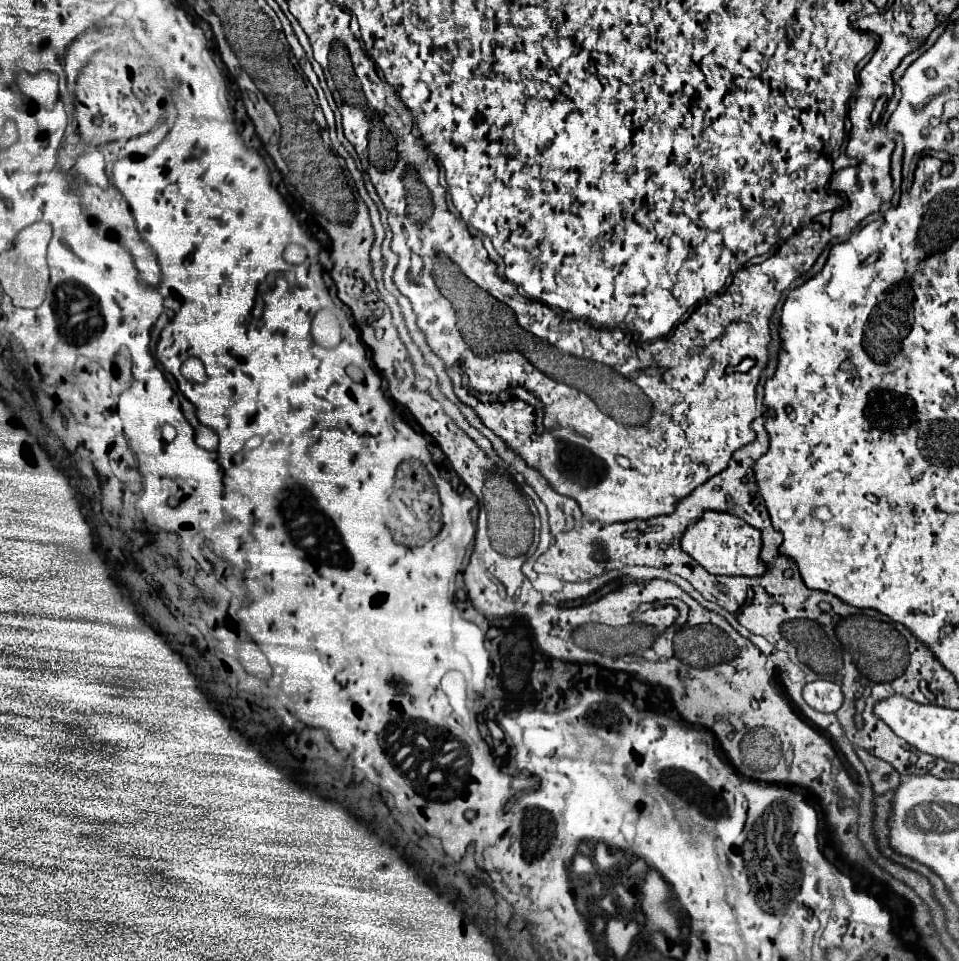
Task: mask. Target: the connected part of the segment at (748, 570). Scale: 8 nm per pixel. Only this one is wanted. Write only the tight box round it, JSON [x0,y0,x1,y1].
[682,511,766,576]

